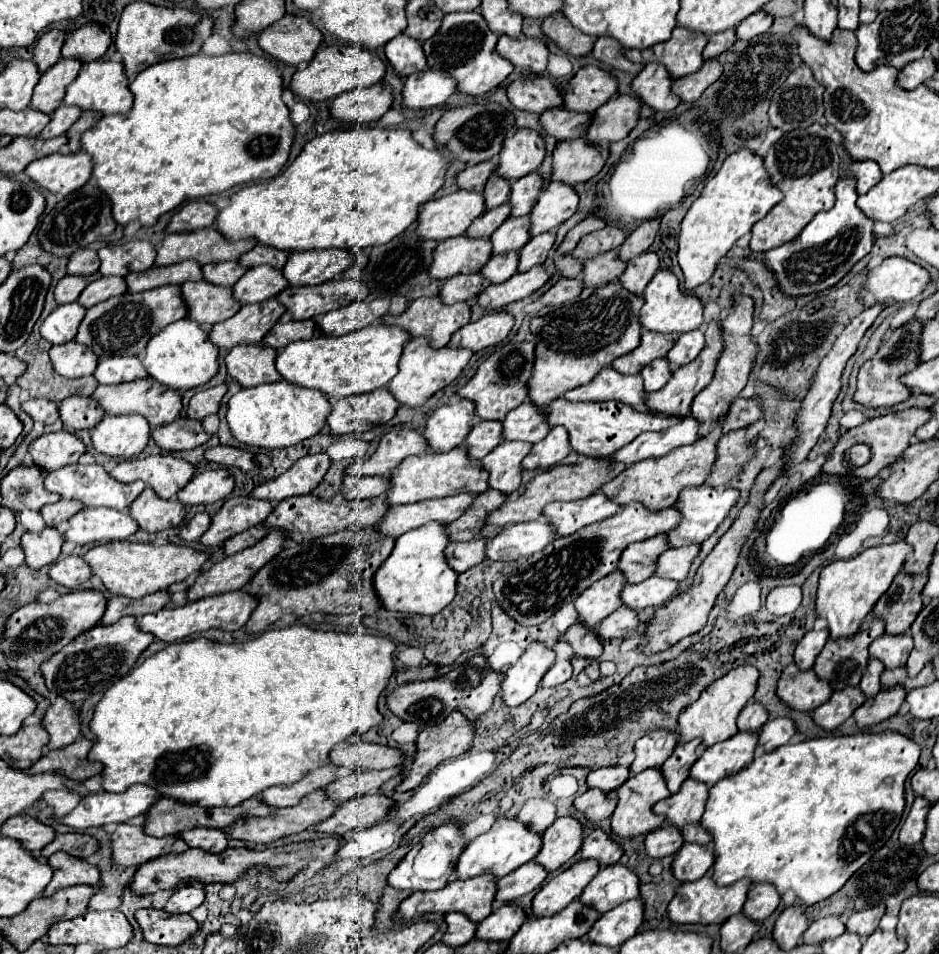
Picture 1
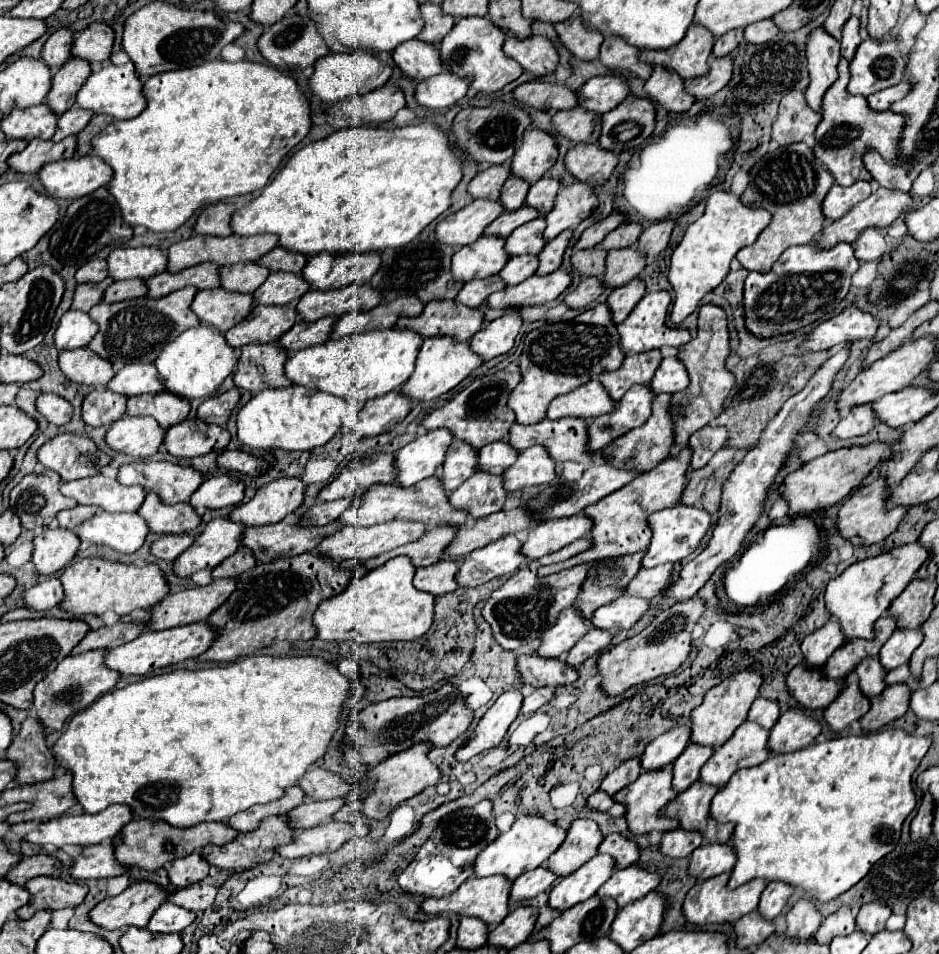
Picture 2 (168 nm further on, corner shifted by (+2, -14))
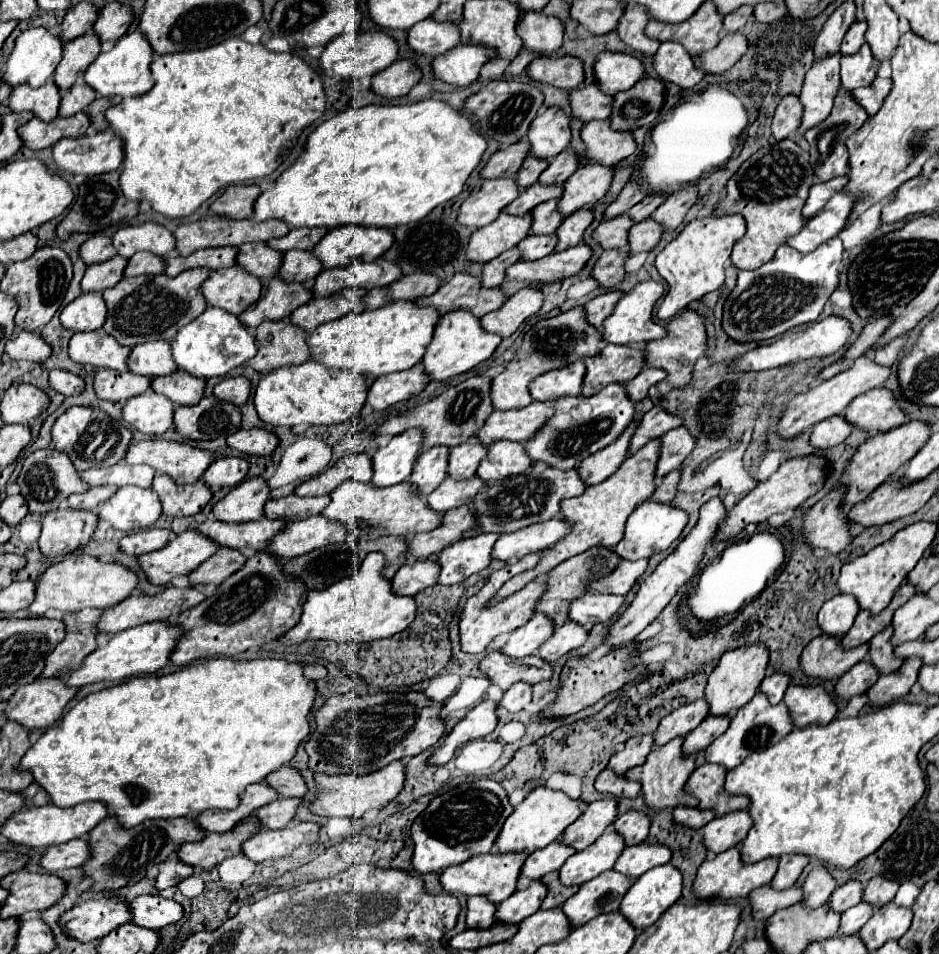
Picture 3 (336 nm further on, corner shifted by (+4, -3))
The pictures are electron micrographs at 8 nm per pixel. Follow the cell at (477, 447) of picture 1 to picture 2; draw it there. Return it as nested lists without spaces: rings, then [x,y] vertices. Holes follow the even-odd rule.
[[[458,441],[450,443],[446,451],[446,459],[442,463],[442,471],[438,473],[446,493],[454,491],[460,483],[464,483],[466,477],[474,473],[474,455],[478,453],[466,447],[466,443],[458,443]]]

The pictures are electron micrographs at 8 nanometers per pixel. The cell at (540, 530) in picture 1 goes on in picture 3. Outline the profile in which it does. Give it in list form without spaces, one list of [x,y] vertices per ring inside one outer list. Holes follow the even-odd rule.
[[[476,534],[448,546],[438,554],[442,566],[440,584],[458,584],[484,570],[492,560],[492,548],[500,534]]]

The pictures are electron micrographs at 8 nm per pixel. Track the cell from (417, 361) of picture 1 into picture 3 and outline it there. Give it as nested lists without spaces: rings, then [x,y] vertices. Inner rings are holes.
[[[456,310],[444,314],[438,324],[436,324],[436,334],[432,336],[426,354],[424,354],[424,372],[430,380],[448,380],[452,376],[464,374],[484,362],[486,358],[492,356],[496,346],[500,344],[500,336],[488,334],[480,328],[480,322],[476,316],[472,316],[466,310]]]

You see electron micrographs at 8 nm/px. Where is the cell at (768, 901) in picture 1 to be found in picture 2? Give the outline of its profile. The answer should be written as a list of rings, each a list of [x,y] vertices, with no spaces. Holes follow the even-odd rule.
[[[768,883],[768,887],[760,897],[760,905],[758,905],[760,915],[766,919],[778,917],[784,905],[788,903],[788,897],[792,895],[792,891],[794,887],[790,887],[788,883]]]

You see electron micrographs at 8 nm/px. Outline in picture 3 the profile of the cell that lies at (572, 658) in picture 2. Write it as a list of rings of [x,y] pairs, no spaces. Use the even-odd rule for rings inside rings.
[[[568,622],[568,624],[564,624],[564,626],[556,628],[556,632],[552,634],[552,638],[546,640],[546,642],[540,646],[538,654],[540,654],[544,660],[554,662],[554,660],[562,658],[564,654],[568,654],[570,650],[580,648],[580,646],[586,642],[588,634],[590,634],[590,630],[584,628],[582,624]]]

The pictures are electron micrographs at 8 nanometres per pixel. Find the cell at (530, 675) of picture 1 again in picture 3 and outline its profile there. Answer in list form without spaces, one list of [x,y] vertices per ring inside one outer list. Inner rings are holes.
[[[482,700],[476,708],[472,708],[464,716],[464,720],[460,720],[454,726],[454,730],[450,734],[446,734],[442,746],[432,754],[432,758],[428,760],[428,764],[442,766],[442,764],[446,764],[446,762],[450,762],[454,758],[456,750],[462,744],[478,740],[478,738],[484,738],[490,732],[494,732],[496,724],[498,724],[496,710],[498,710],[498,702],[494,702],[494,700]]]

